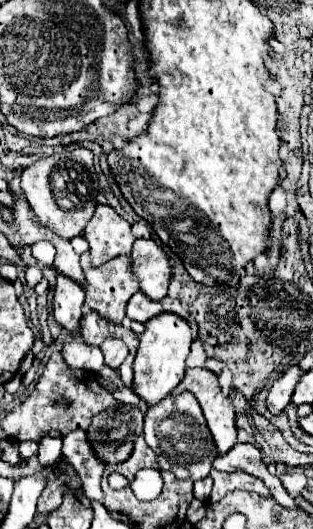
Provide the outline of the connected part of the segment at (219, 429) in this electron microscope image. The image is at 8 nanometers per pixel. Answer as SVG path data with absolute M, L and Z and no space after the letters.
M187 368L185 378L173 390L173 396L181 392L191 392L199 400L219 454L231 450L237 442L235 406L221 394L217 374L207 368Z

